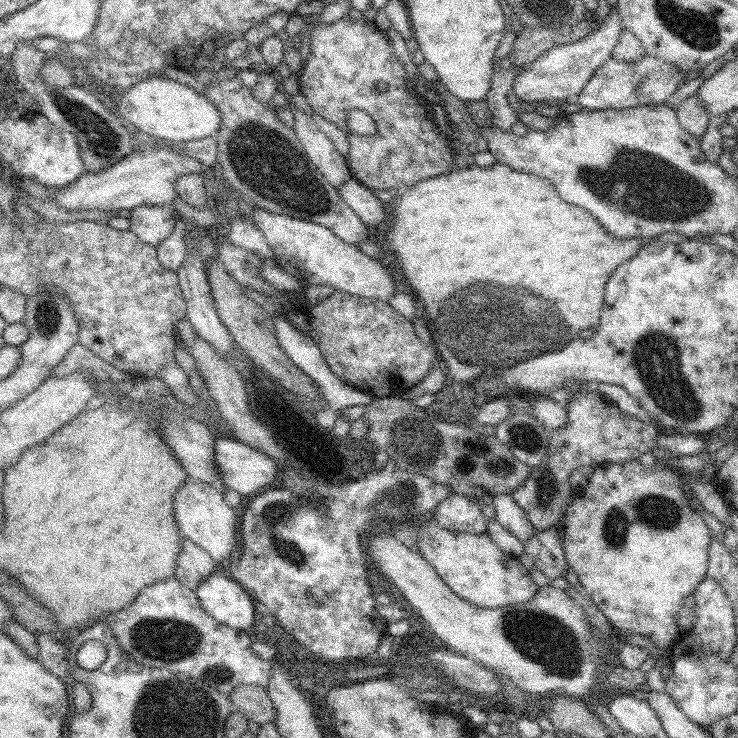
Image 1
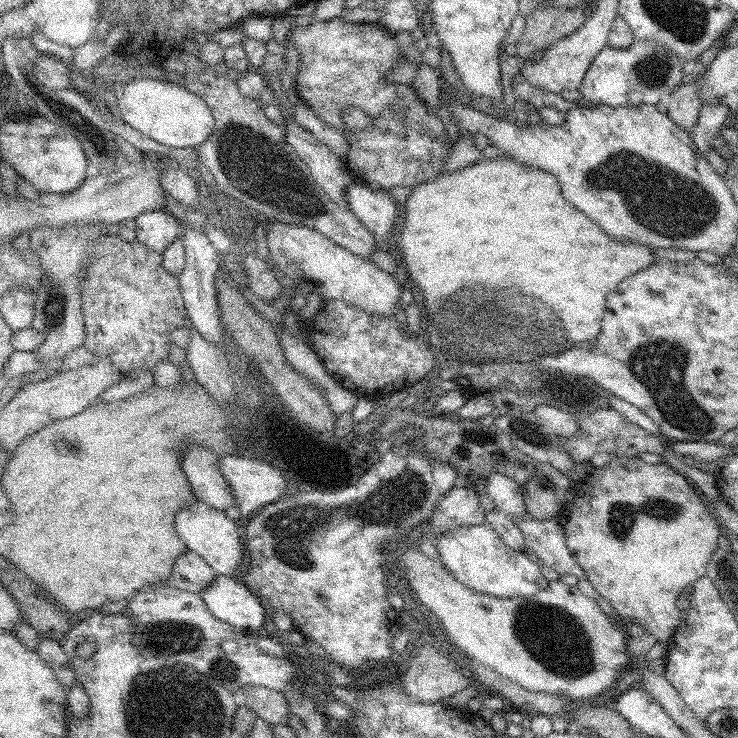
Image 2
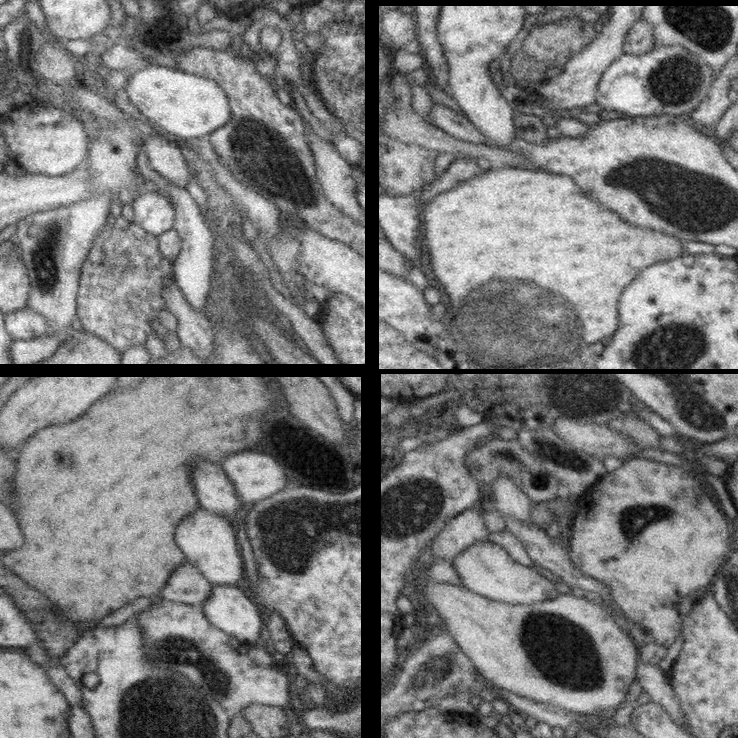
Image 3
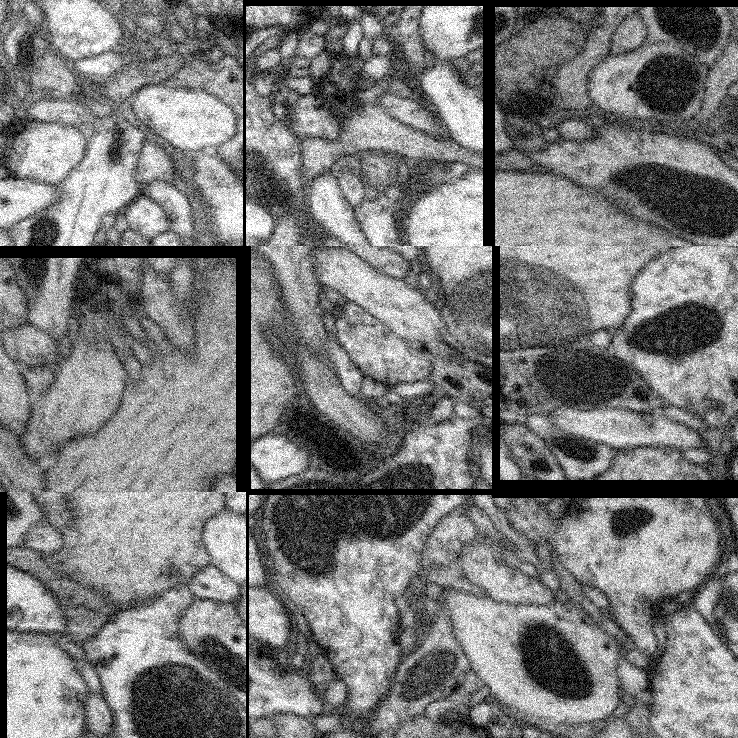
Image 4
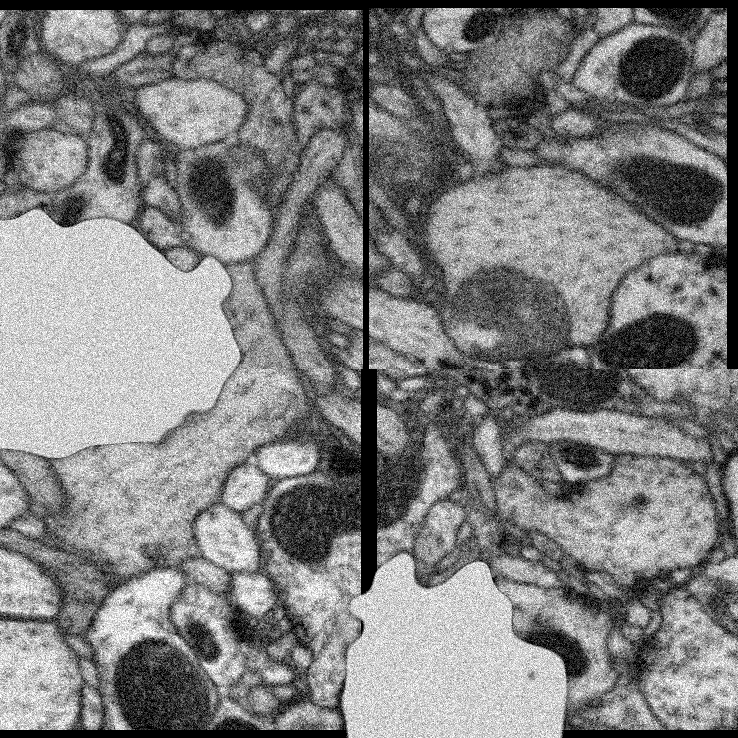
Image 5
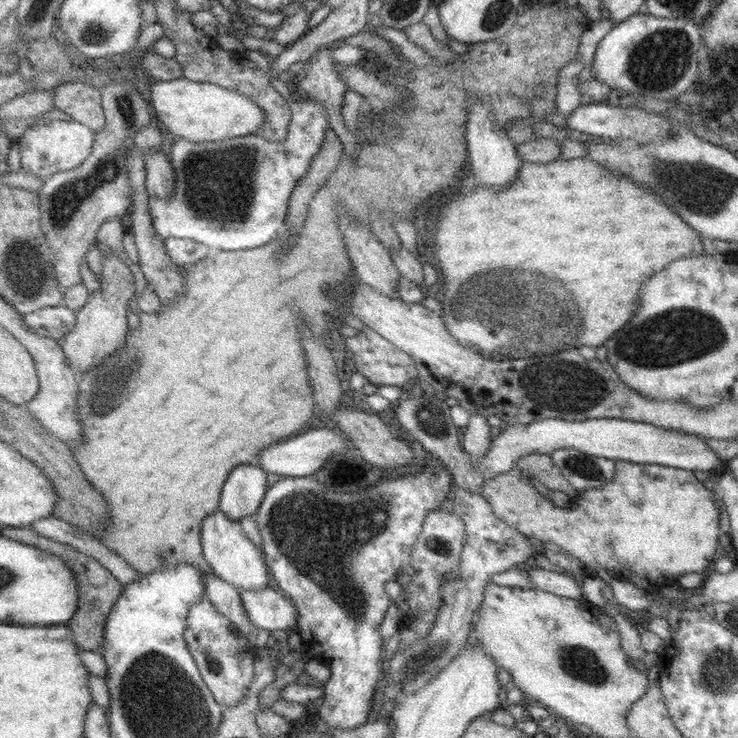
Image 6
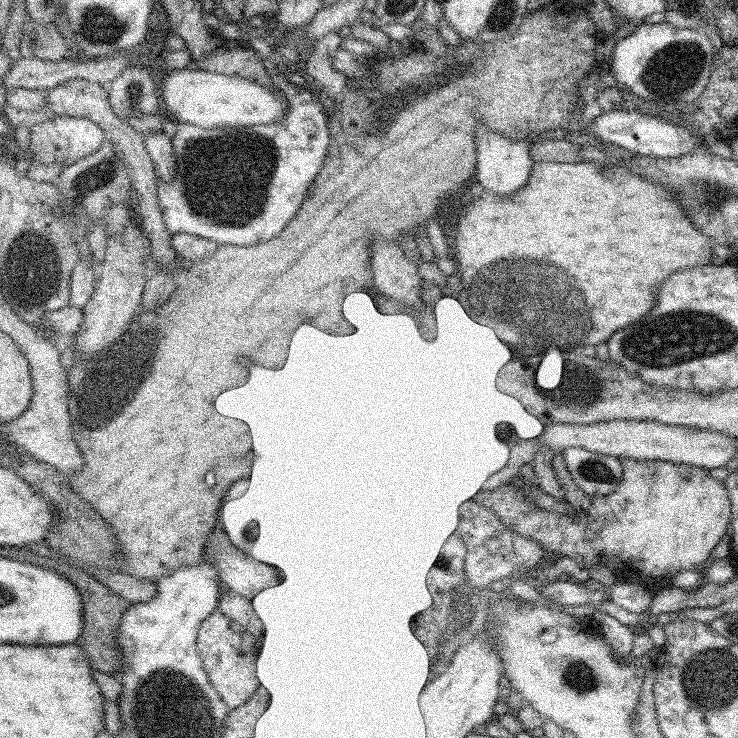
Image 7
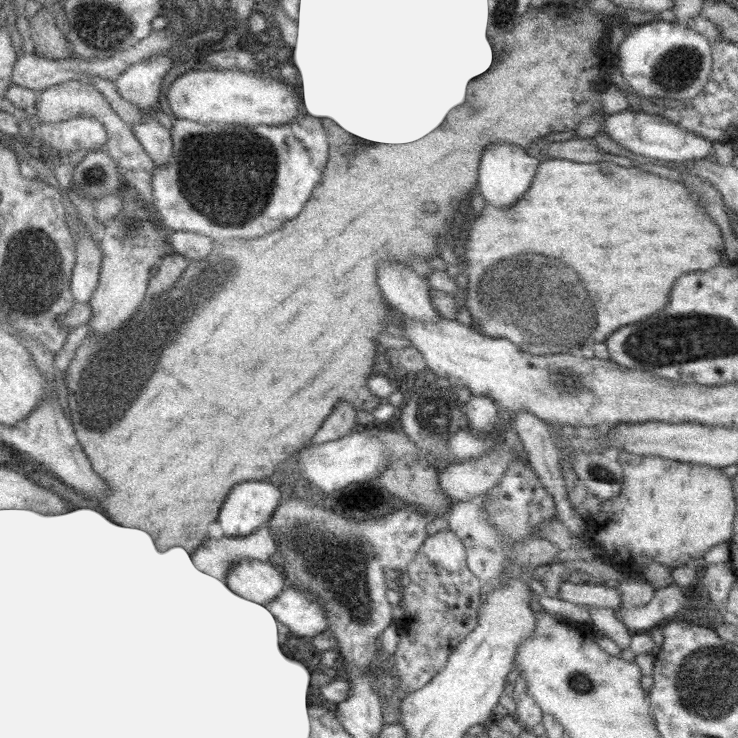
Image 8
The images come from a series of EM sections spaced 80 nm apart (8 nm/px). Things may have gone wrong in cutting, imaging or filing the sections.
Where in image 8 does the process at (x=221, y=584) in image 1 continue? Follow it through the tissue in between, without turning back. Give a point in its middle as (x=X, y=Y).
(x=303, y=615)

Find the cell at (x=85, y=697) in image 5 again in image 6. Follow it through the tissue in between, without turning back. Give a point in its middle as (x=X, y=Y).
(x=99, y=731)

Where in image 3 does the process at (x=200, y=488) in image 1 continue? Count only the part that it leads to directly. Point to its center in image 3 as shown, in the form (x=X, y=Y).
(x=208, y=540)

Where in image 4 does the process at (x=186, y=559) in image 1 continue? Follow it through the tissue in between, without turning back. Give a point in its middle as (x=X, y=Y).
(x=211, y=583)

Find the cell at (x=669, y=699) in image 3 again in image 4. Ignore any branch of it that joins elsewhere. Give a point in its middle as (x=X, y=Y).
(x=636, y=682)

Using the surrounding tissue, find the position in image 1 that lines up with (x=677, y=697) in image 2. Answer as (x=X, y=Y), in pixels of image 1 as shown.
(x=676, y=707)

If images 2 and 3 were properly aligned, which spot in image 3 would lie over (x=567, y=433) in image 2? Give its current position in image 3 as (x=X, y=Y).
(x=579, y=440)

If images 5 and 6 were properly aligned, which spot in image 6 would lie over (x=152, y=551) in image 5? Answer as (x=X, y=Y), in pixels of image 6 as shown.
(x=158, y=554)

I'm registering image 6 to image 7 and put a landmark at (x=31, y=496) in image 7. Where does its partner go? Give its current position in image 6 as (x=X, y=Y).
(x=48, y=479)

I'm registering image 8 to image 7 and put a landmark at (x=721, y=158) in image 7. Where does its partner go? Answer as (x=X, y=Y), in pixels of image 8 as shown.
(x=721, y=158)

